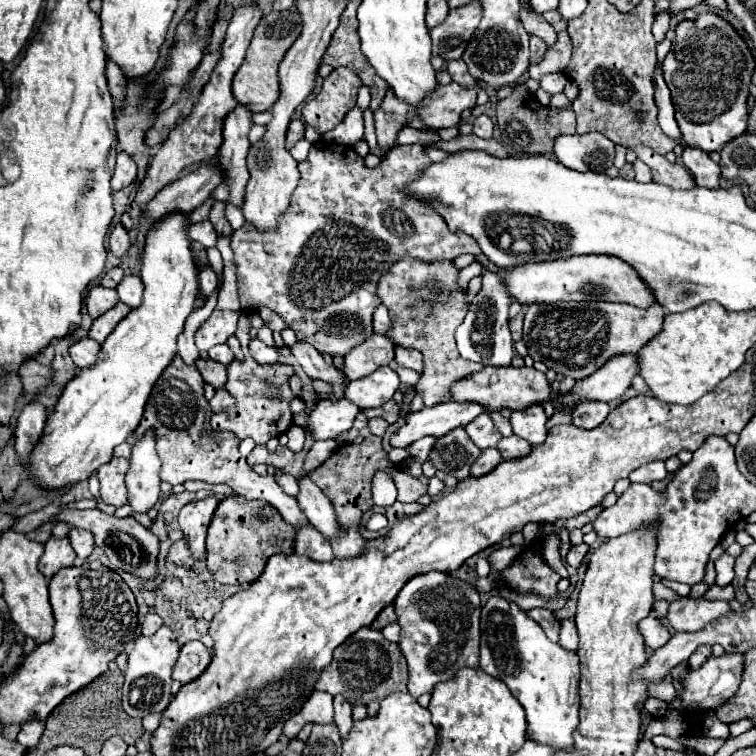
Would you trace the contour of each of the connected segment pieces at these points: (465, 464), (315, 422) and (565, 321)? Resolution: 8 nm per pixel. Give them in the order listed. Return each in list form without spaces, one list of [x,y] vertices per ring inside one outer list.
[[[455,428],[445,436],[437,438],[429,452],[429,462],[443,474],[463,480],[469,476],[469,468],[479,456],[479,448],[471,442],[463,428]]]
[[[329,398],[317,400],[315,408],[307,416],[309,432],[315,440],[335,438],[337,434],[353,426],[353,420],[357,414],[359,414],[359,408],[355,408],[355,404],[347,398],[341,398],[337,402]]]
[[[575,302],[575,304],[531,304],[523,322],[523,342],[535,362],[543,362],[557,374],[583,380],[599,370],[609,358],[631,354],[643,348],[663,330],[665,310],[659,304],[635,308],[613,302]]]

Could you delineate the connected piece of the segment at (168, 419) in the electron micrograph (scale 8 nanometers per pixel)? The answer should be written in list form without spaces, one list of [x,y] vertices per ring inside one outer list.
[[[175,356],[171,360],[171,364],[165,368],[165,372],[159,376],[159,380],[155,382],[151,396],[145,404],[145,412],[143,418],[139,422],[139,428],[135,430],[135,440],[139,440],[147,430],[155,430],[157,436],[157,454],[161,458],[161,480],[169,482],[169,484],[183,484],[187,480],[203,480],[203,482],[221,482],[227,484],[229,488],[233,488],[235,494],[243,496],[243,498],[261,498],[267,500],[271,506],[275,506],[283,520],[287,520],[291,526],[303,526],[309,524],[309,520],[303,516],[303,512],[299,510],[299,504],[293,496],[285,494],[279,484],[275,482],[273,476],[259,476],[253,472],[253,468],[247,464],[246,458],[239,454],[239,438],[233,432],[223,432],[223,434],[209,434],[209,418],[211,418],[211,406],[207,404],[205,396],[203,396],[203,378],[199,376],[199,370],[195,366],[187,366],[181,356]]]

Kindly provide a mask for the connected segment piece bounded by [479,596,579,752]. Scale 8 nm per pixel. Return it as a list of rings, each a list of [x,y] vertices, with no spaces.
[[[501,596],[489,598],[481,612],[481,654],[479,666],[487,674],[503,680],[511,694],[525,708],[527,716],[527,738],[537,744],[551,746],[555,752],[567,750],[573,742],[573,732],[579,720],[579,658],[575,652],[565,650],[563,646],[551,642],[545,632],[525,616],[525,612],[515,604]]]

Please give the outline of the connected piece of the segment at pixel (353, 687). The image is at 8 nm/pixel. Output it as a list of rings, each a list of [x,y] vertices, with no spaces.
[[[363,628],[349,636],[341,646],[333,652],[333,662],[323,670],[321,678],[317,680],[317,690],[325,690],[329,694],[343,694],[351,704],[369,704],[371,700],[383,700],[391,692],[407,692],[407,662],[399,648],[383,638],[379,630]]]

